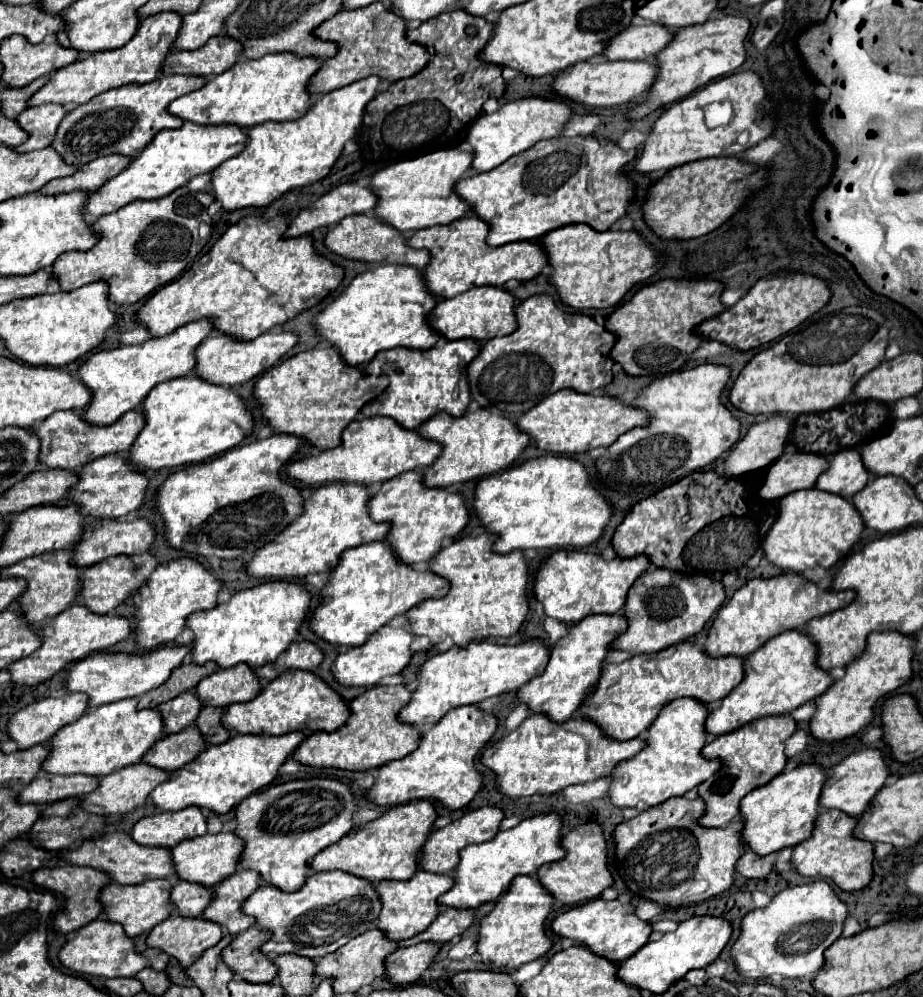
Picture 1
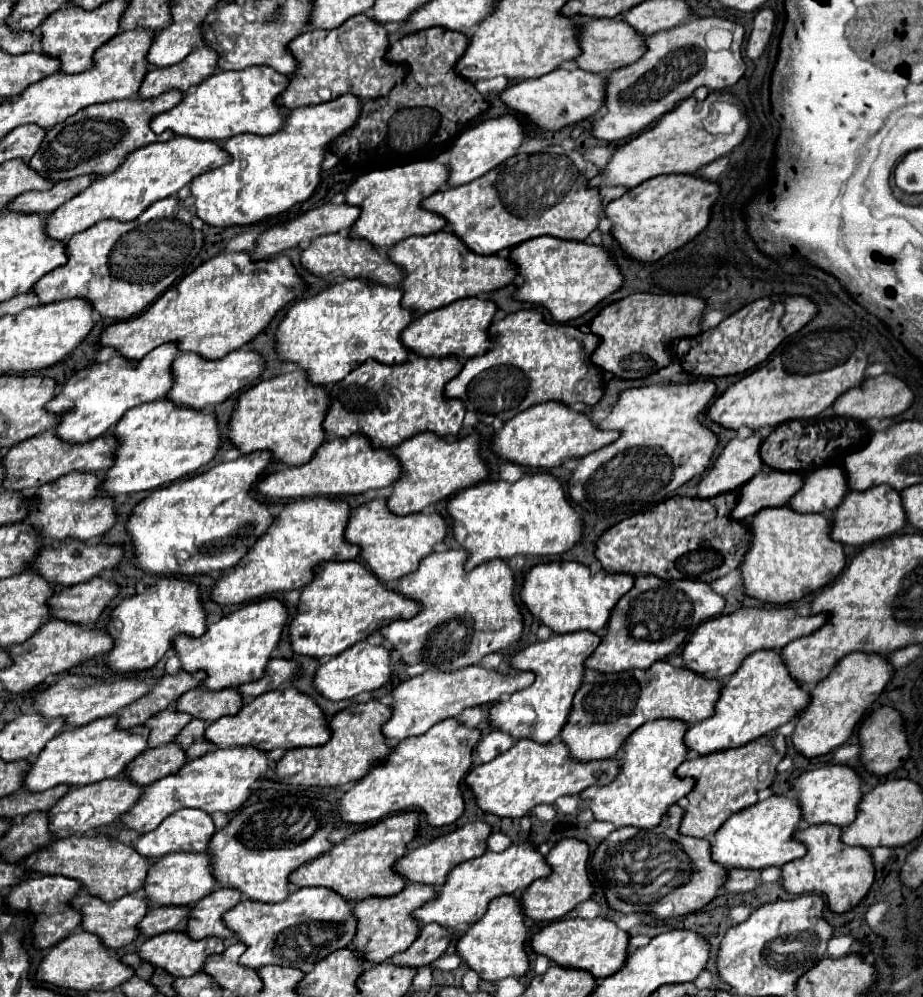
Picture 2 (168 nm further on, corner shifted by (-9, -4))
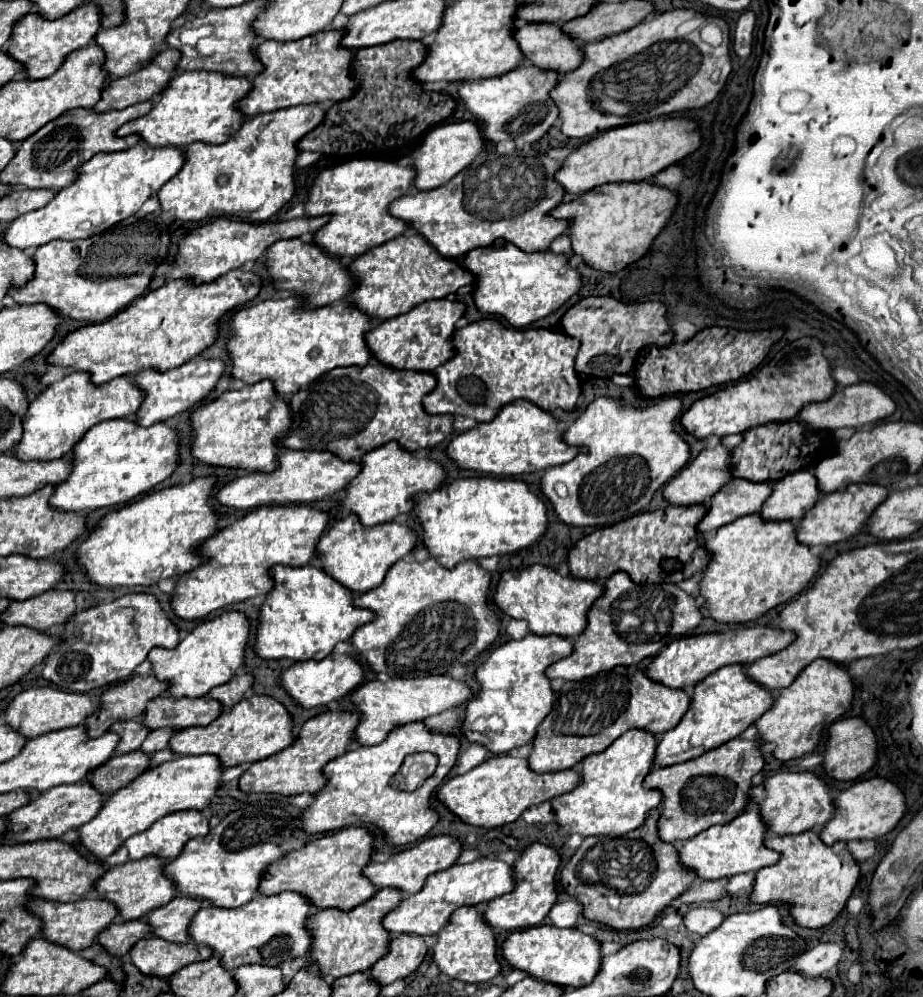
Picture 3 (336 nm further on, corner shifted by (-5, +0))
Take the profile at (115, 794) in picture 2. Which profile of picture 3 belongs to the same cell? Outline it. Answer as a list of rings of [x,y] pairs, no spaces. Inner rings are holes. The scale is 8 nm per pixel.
[[[79,781],[73,785],[59,785],[45,793],[37,793],[29,805],[13,811],[9,815],[9,831],[7,841],[27,843],[37,839],[57,839],[69,829],[79,829],[87,821],[91,821],[97,811],[103,807],[105,795],[101,795],[89,781]]]

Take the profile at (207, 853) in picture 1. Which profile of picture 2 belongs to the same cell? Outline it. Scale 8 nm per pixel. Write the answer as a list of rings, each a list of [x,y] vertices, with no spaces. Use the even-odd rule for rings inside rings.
[[[169,853],[169,855],[157,859],[149,867],[147,879],[143,883],[145,899],[151,905],[157,905],[157,907],[165,907],[165,905],[183,907],[183,905],[197,903],[207,893],[211,893],[215,889],[215,885],[217,885],[213,881],[209,865],[211,865],[209,853]]]

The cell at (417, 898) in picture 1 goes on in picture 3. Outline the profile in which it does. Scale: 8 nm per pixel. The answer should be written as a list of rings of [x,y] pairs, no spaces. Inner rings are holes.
[[[385,887],[385,889],[379,889],[373,899],[353,907],[351,911],[321,909],[313,913],[313,917],[307,923],[315,937],[311,961],[315,961],[319,971],[329,979],[371,969],[377,959],[389,953],[391,933],[387,933],[387,929],[383,927],[383,917],[389,911],[393,911],[401,903],[401,899],[403,899],[403,893],[399,889]]]

